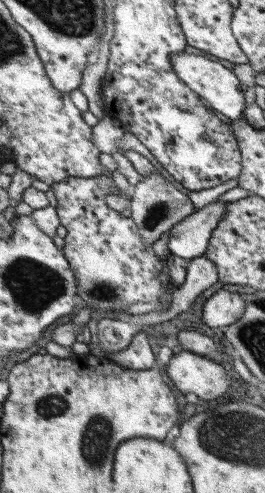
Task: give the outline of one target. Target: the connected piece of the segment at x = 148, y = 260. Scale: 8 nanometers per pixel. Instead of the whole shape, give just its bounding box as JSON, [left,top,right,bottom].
[52,176,179,315]

